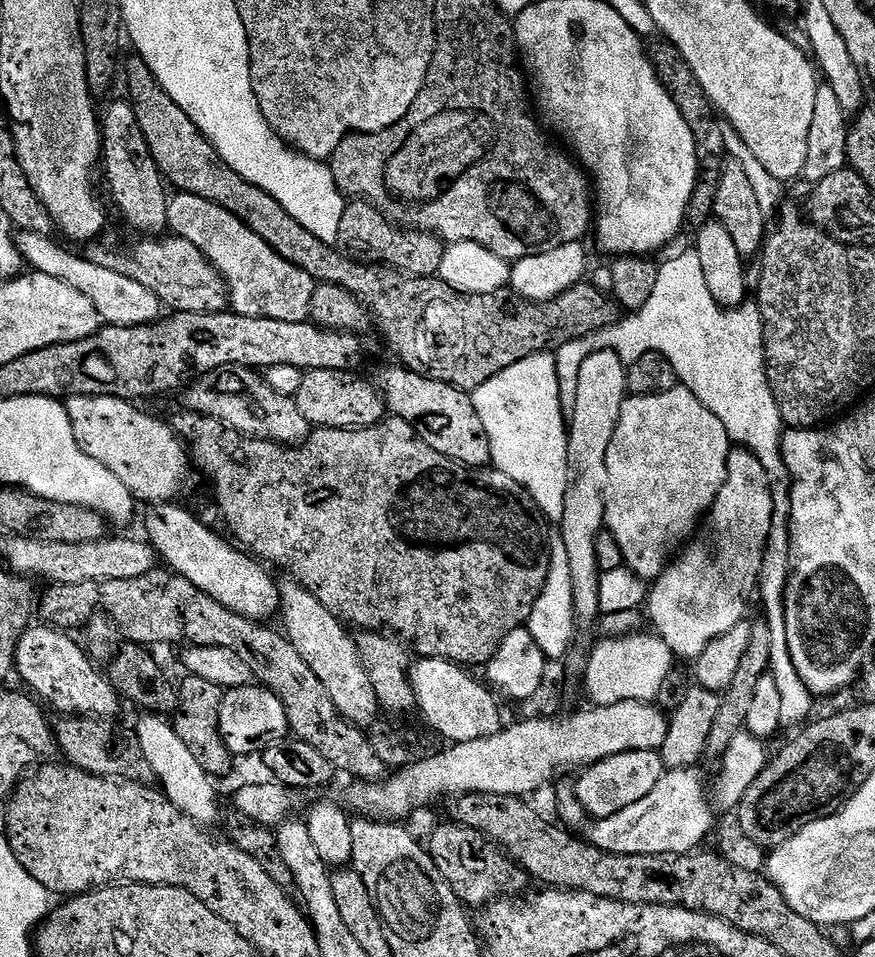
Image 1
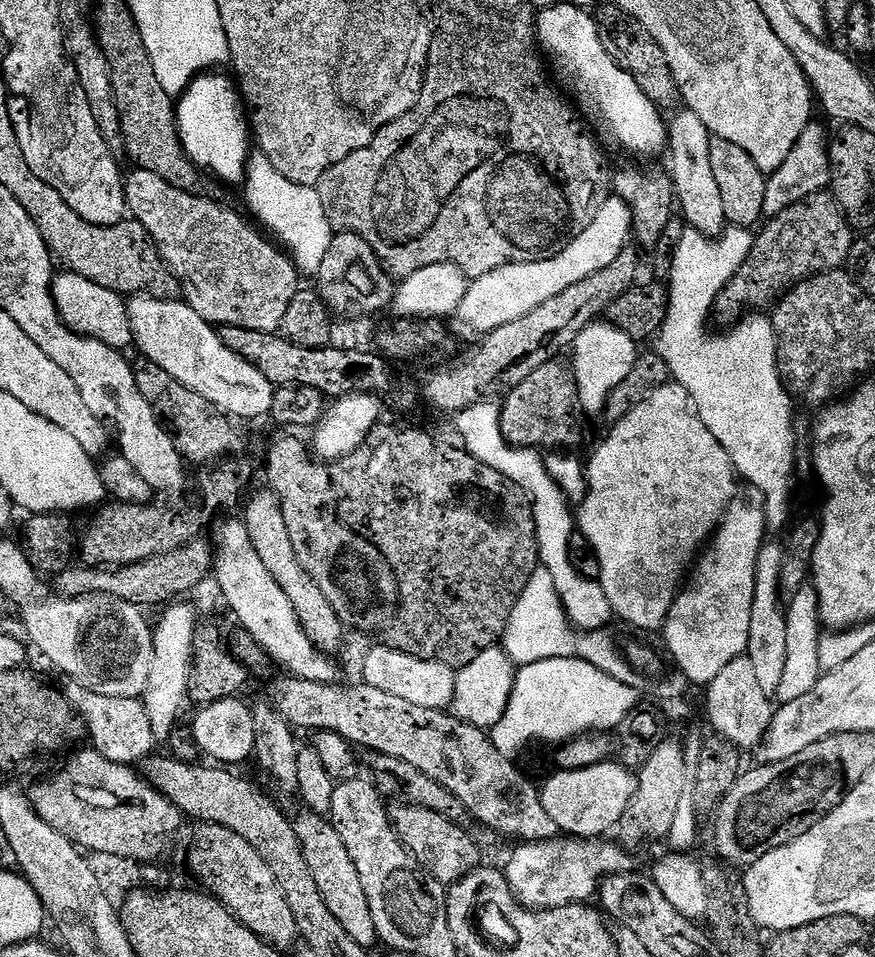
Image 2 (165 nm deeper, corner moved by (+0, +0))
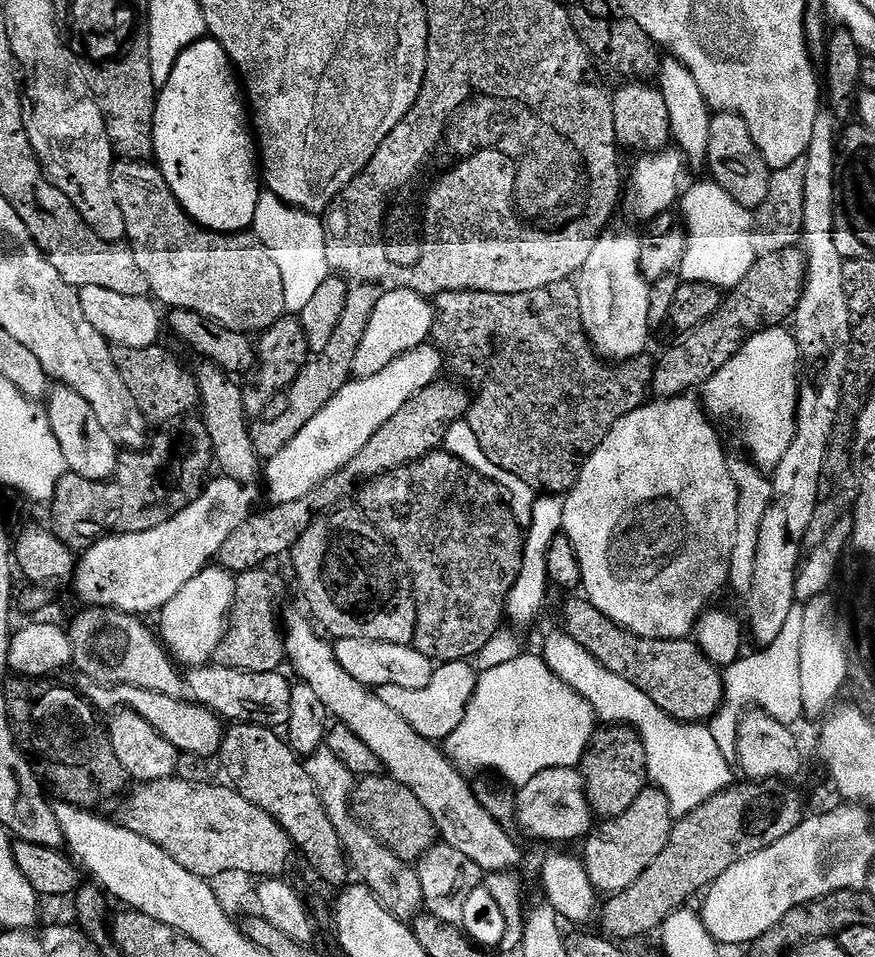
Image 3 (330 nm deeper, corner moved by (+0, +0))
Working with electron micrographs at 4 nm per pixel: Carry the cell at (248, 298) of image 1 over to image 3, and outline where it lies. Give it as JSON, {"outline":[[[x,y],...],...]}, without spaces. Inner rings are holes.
{"outline":[[[121,159],[112,168],[112,181],[116,201],[122,209],[126,221],[126,238],[134,250],[138,266],[147,276],[151,295],[168,308],[194,310],[204,317],[213,318],[227,329],[244,335],[263,333],[274,322],[283,319],[285,290],[282,270],[265,244],[249,231],[214,232],[197,224],[188,216],[170,190],[164,175],[157,165],[147,161]]]}

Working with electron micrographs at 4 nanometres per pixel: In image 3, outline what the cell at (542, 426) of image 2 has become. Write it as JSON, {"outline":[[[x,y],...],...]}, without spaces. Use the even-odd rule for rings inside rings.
{"outline":[[[569,278],[559,280],[553,284],[547,284],[536,290],[529,292],[514,292],[510,294],[500,294],[498,292],[475,292],[470,288],[462,288],[453,292],[441,292],[434,300],[434,323],[432,325],[431,339],[437,348],[441,349],[446,357],[446,368],[453,372],[457,381],[463,382],[474,393],[471,401],[466,425],[472,431],[472,436],[476,439],[478,447],[484,451],[484,456],[496,468],[501,468],[504,472],[509,472],[516,480],[521,480],[528,488],[533,488],[536,494],[567,494],[572,491],[573,486],[578,482],[580,469],[584,461],[602,446],[606,434],[614,430],[614,422],[626,418],[635,408],[642,407],[649,399],[652,387],[652,370],[654,367],[653,357],[645,354],[635,356],[632,360],[621,360],[619,362],[609,362],[601,357],[592,345],[592,339],[582,322],[580,313],[580,303],[576,301],[576,281]]]}

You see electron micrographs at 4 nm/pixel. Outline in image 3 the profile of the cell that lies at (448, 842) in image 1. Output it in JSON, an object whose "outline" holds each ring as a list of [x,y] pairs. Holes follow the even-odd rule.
{"outline":[[[387,775],[363,777],[352,794],[352,812],[362,827],[373,833],[399,860],[419,862],[438,843],[436,824],[432,815],[414,798],[406,786]]]}

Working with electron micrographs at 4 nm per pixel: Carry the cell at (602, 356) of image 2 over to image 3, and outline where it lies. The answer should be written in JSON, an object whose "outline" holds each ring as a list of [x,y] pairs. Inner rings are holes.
{"outline":[[[601,235],[596,245],[590,250],[590,258],[586,258],[580,268],[576,281],[576,301],[580,303],[580,313],[584,328],[592,339],[592,345],[601,357],[612,362],[632,360],[635,356],[645,355],[648,344],[648,321],[650,312],[649,281],[644,279],[640,269],[640,236],[608,236]]]}

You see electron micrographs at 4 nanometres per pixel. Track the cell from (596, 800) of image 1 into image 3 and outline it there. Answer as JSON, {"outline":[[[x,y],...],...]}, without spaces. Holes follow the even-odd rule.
{"outline":[[[555,768],[519,785],[514,796],[515,823],[532,840],[580,840],[593,831],[593,813],[588,806],[584,778],[576,768]]]}

